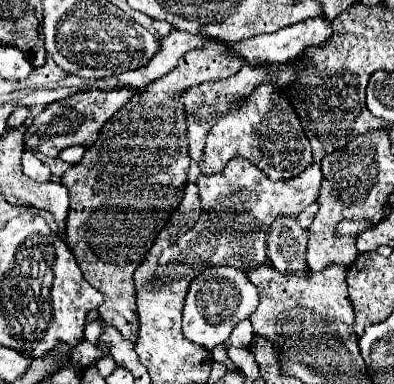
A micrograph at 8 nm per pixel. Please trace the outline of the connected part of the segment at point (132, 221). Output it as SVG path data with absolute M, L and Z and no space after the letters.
M206 44L204 48L186 52L172 72L150 82L138 96L130 98L112 116L112 120L104 124L104 128L98 134L98 140L86 150L82 160L70 166L66 174L62 176L62 184L66 180L66 188L70 190L70 212L66 220L68 248L76 256L84 278L104 294L104 304L102 308L98 308L100 318L106 324L118 328L122 336L132 342L138 336L138 310L136 310L136 290L134 290L132 274L138 268L140 260L144 260L146 252L154 244L162 226L170 220L168 216L176 212L188 182L190 156L188 156L188 140L186 140L188 136L186 114L184 114L184 106L176 98L192 86L198 86L210 80L230 78L232 74L240 70L244 60L236 60L236 56L228 56L228 58L220 56L220 48L224 48L224 44Z

